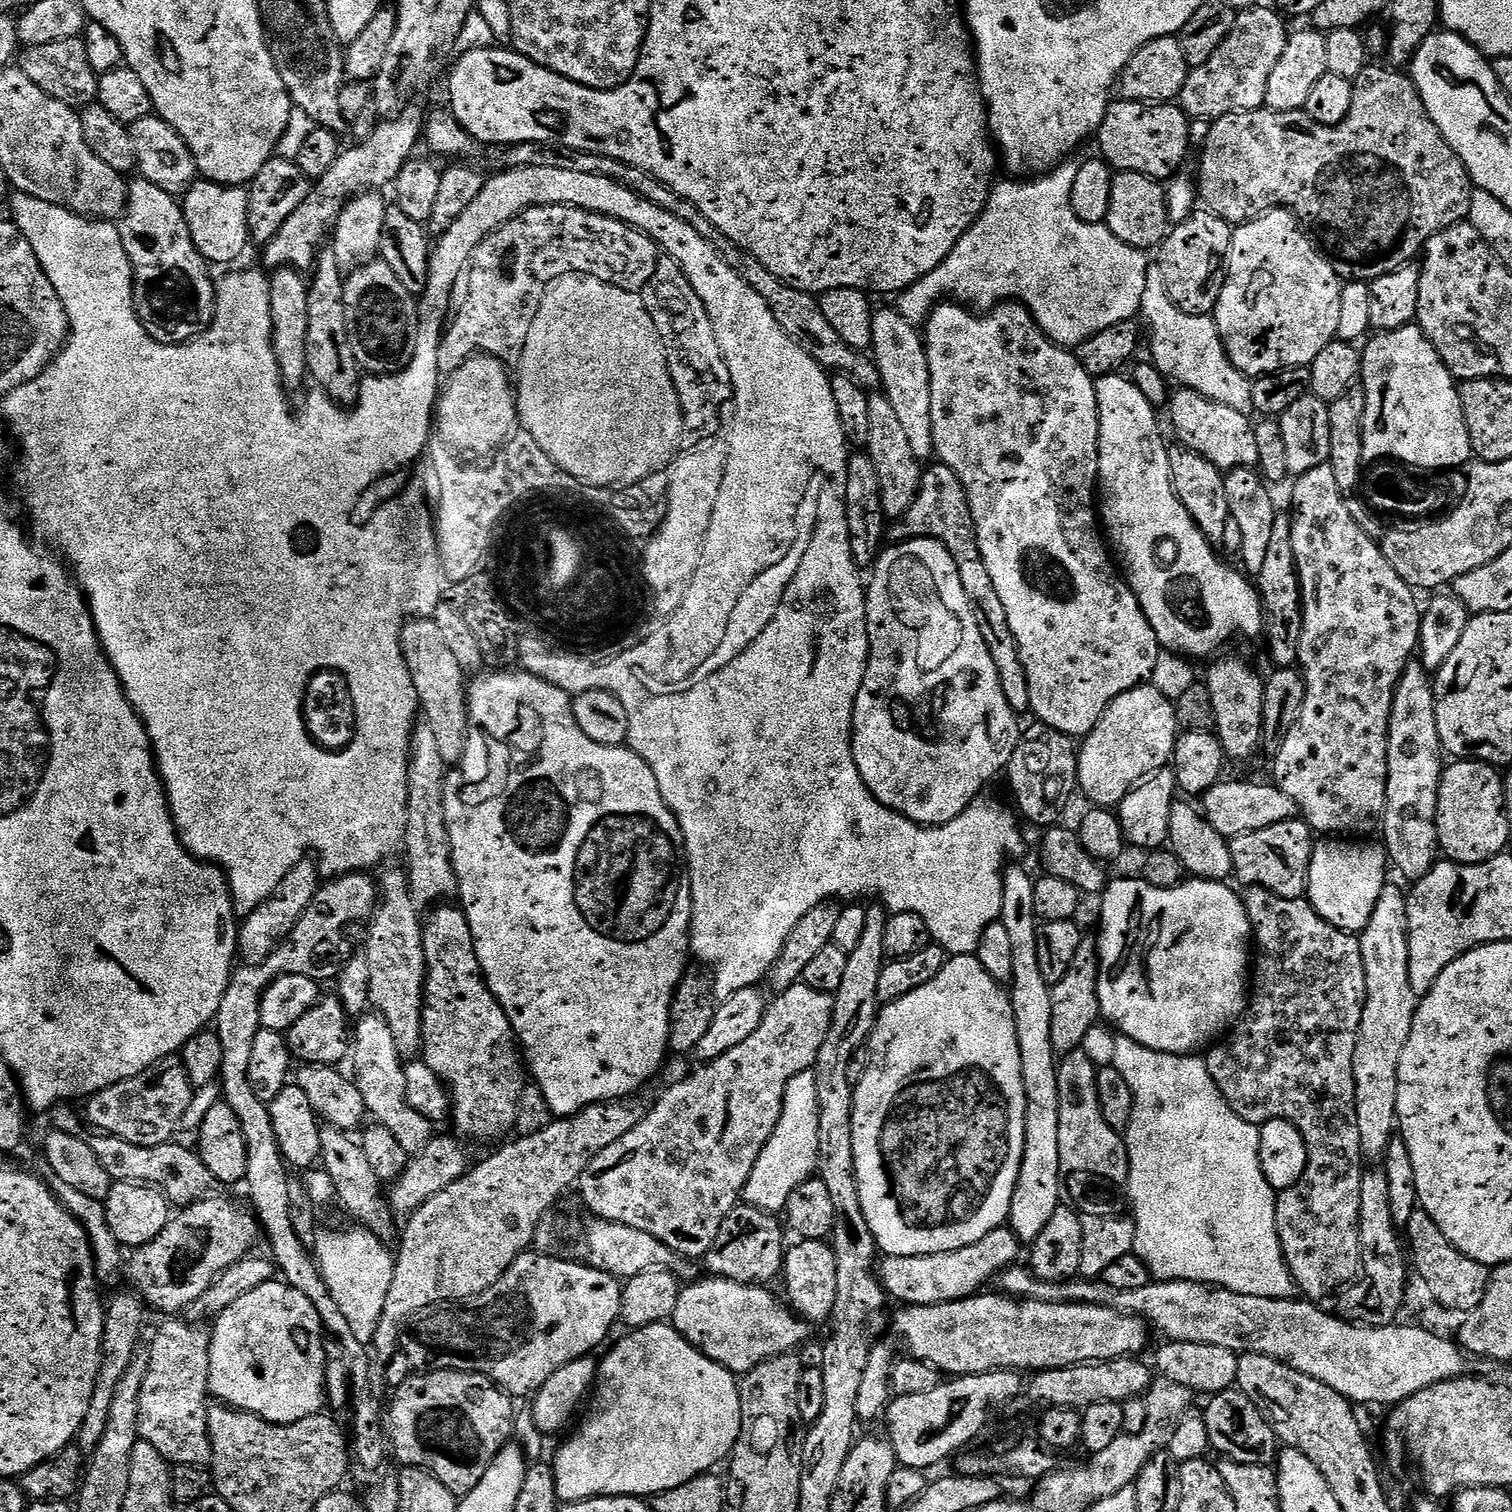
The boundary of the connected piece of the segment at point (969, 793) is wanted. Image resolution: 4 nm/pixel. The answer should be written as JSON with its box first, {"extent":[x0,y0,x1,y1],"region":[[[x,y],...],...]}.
{"extent":[852,540,1022,826],"region":[[[906,540],[895,546],[885,547],[871,572],[872,581],[869,579],[866,584],[868,665],[864,681],[858,690],[858,698],[854,702],[852,757],[858,766],[858,774],[862,774],[862,782],[866,782],[870,794],[874,794],[874,798],[878,798],[882,806],[893,808],[899,816],[921,826],[945,824],[958,818],[958,814],[962,814],[983,793],[980,791],[999,772],[1001,775],[1007,769],[1014,750],[1020,745],[1022,724],[1016,721],[1019,720],[1018,714],[1010,706],[1010,702],[1006,702],[1006,694],[1002,694],[1002,682],[998,682],[994,658],[990,658],[990,650],[986,650],[986,642],[982,642],[982,630],[978,630],[974,610],[966,598],[966,590],[962,590],[962,578],[958,578],[958,566],[954,566],[950,550],[946,550],[946,546],[942,546],[942,542],[937,540]]]}

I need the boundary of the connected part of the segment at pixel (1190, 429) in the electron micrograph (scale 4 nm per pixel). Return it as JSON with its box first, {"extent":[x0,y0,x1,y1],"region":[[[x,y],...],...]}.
{"extent":[1167,386,1258,474],"region":[[[1181,386],[1171,393],[1167,408],[1172,415],[1172,428],[1180,439],[1177,441],[1183,447],[1202,454],[1202,458],[1218,466],[1221,472],[1227,474],[1234,468],[1257,467],[1258,445],[1253,421],[1248,421],[1249,413],[1230,410],[1230,406],[1222,406],[1222,402],[1210,402],[1202,394]]]}

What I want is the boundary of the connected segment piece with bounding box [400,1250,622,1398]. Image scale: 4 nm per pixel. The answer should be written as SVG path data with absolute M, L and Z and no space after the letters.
M529 1250L523 1252L522 1255L508 1267L506 1274L502 1274L502 1278L498 1278L498 1282L490 1290L486 1290L481 1296L477 1296L474 1300L467 1302L452 1302L447 1306L437 1306L435 1308L427 1308L418 1314L414 1314L414 1318L404 1327L404 1336L400 1340L402 1353L409 1359L413 1369L417 1373L441 1372L442 1370L450 1370L451 1372L473 1372L479 1376L484 1376L489 1382L496 1385L501 1392L508 1393L513 1398L519 1396L535 1397L536 1391L544 1385L554 1374L558 1374L558 1370L562 1370L562 1366L566 1366L570 1362L574 1362L583 1356L592 1356L595 1348L607 1338L612 1332L612 1327L618 1324L620 1320L620 1307L622 1306L622 1284L616 1277L611 1276L609 1272L603 1272L597 1268L591 1268L589 1264L572 1260L559 1260L556 1256L544 1256L543 1251Z

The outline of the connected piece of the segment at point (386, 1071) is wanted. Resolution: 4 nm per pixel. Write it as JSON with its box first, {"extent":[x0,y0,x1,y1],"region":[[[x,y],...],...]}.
{"extent":[354,1014,434,1158],"region":[[[368,1014],[354,1028],[354,1060],[356,1056],[356,1072],[354,1079],[358,1090],[362,1090],[362,1102],[366,1102],[366,1110],[377,1124],[384,1124],[394,1138],[398,1138],[398,1146],[406,1150],[409,1158],[426,1150],[434,1139],[433,1121],[427,1120],[418,1110],[407,1104],[405,1061],[400,1051],[394,1046],[394,1036],[379,1014]]]}

